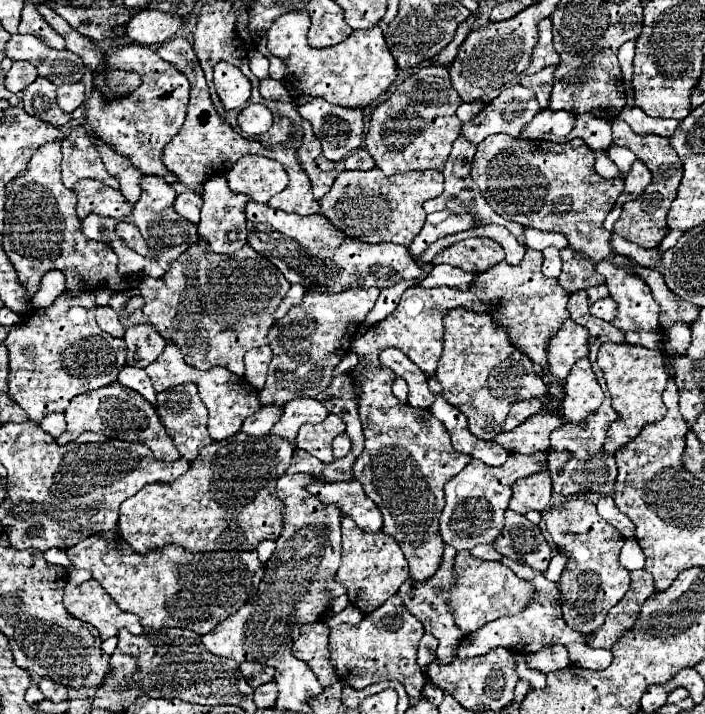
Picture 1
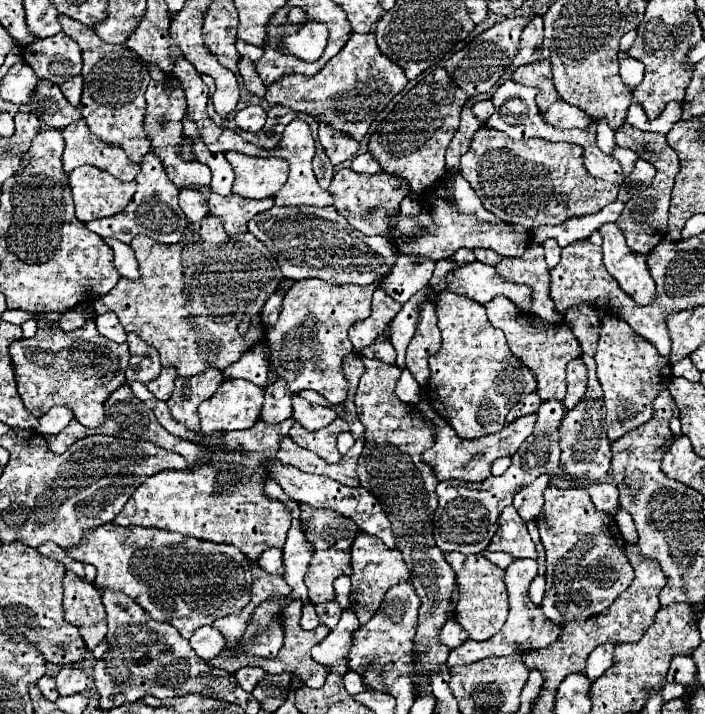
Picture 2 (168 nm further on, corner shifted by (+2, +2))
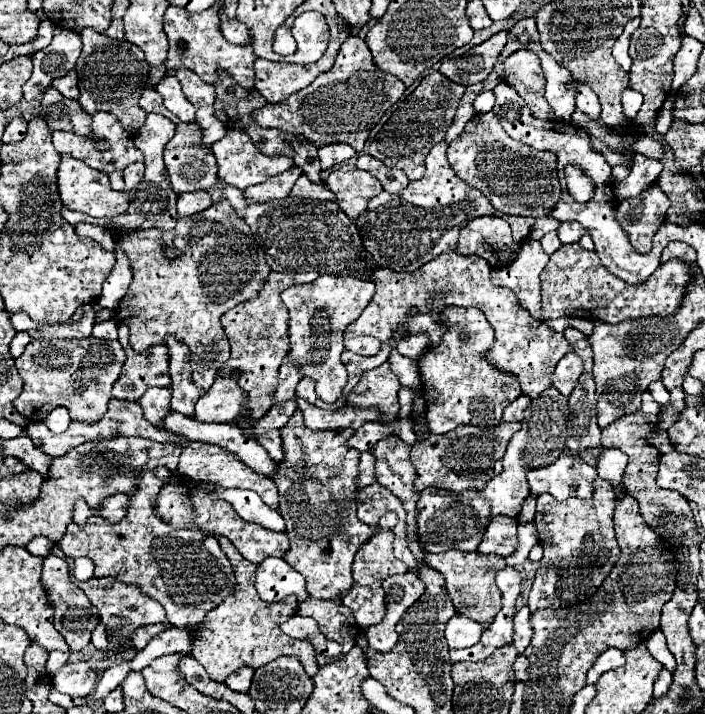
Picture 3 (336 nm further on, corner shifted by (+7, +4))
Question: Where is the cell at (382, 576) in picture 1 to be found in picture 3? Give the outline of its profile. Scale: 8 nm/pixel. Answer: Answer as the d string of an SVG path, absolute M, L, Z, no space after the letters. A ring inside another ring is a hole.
M389 529L377 531L377 535L373 535L373 539L369 539L369 543L361 547L361 551L357 551L353 563L353 587L349 595L343 599L343 605L347 605L353 611L355 621L361 629L377 625L385 617L385 595L383 595L381 581L393 573L405 573L405 571L409 571L405 563L401 563L393 555L393 531Z

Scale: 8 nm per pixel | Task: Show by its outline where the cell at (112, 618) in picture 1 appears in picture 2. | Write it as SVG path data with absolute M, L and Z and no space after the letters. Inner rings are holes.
M72 571L64 575L64 615L76 625L90 649L100 645L106 637L106 609L102 605L102 591Z

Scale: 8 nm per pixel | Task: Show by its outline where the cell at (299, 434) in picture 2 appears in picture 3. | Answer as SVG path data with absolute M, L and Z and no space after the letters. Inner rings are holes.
M299 409L293 413L293 417L287 421L285 427L281 427L281 441L283 441L283 461L277 465L277 475L273 475L275 485L279 487L279 513L283 515L287 523L287 535L291 539L289 551L283 555L283 559L299 571L307 581L307 593L317 599L335 599L345 597L353 585L351 579L351 565L355 559L355 553L379 531L379 529L391 529L397 525L397 515L387 513L381 517L381 521L371 527L357 519L357 477L359 477L359 451L353 447L347 447L349 437L355 431L313 431L307 429L303 423L303 415ZM307 469L315 469L313 475L307 475Z

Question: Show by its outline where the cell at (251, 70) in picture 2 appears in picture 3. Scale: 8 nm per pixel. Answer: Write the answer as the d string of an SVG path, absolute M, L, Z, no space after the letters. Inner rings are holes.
M171 5L165 11L165 27L163 29L165 29L165 35L169 39L169 51L167 51L167 59L161 67L149 69L149 85L157 85L165 77L167 71L185 67L185 69L195 71L209 85L213 85L217 81L217 71L225 71L241 87L245 87L245 89L253 87L253 81L255 81L253 63L257 59L257 55L253 53L253 45L251 43L233 45L223 37L221 29L219 29L217 7L205 9L201 13L189 13L189 11L183 11L181 7Z

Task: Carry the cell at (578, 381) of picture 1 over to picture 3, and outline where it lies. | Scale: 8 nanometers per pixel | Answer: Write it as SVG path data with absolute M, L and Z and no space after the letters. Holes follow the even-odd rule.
M567 353L565 357L561 357L561 361L557 363L555 371L553 371L553 377L551 377L551 383L565 395L569 397L579 375L583 373L583 359L577 355L577 353Z

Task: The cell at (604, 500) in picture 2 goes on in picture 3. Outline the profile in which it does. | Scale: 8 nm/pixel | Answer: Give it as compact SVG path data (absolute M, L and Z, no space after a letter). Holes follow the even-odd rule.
M561 455L547 467L527 471L529 491L535 497L549 493L557 501L569 497L589 499L593 495L593 477L597 477L595 467L587 465L579 455Z

